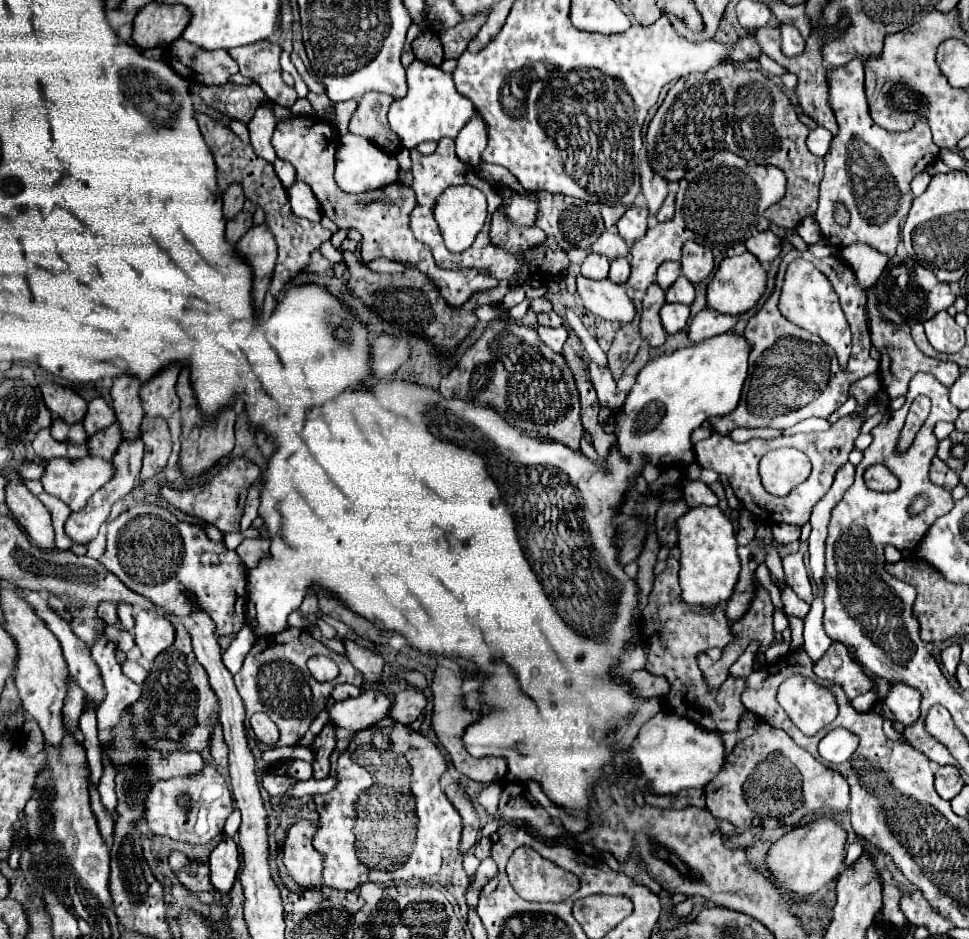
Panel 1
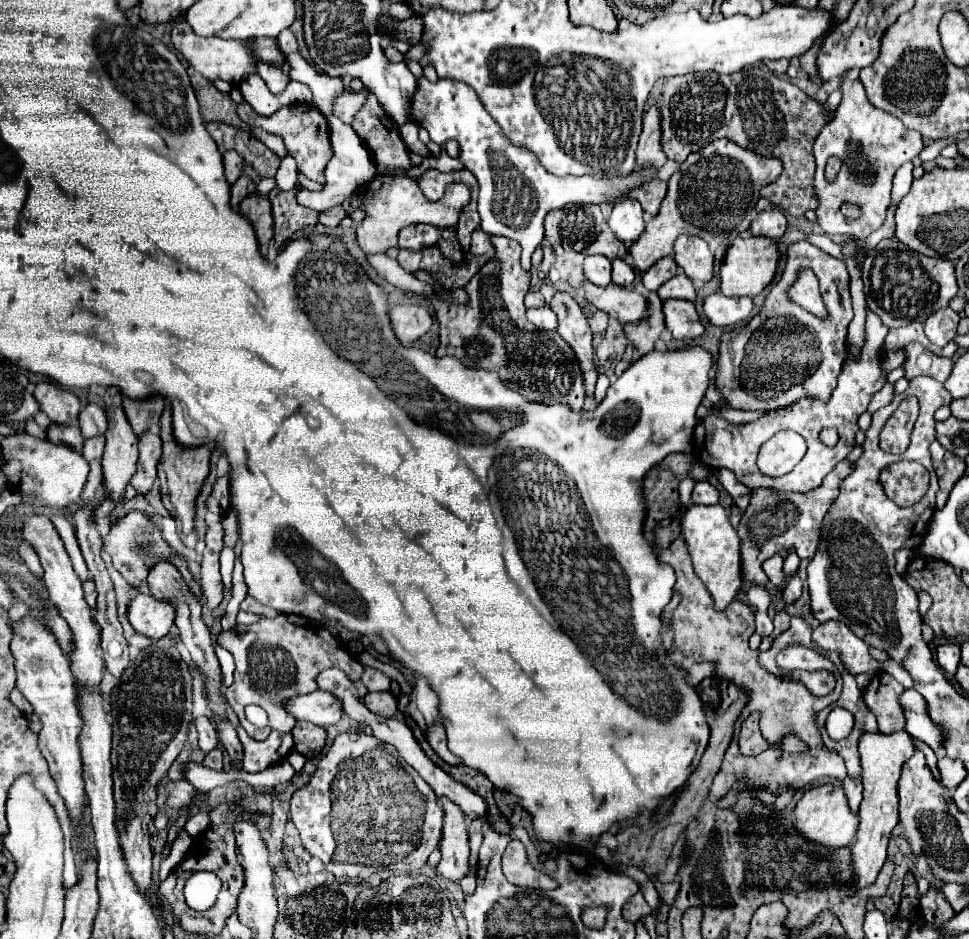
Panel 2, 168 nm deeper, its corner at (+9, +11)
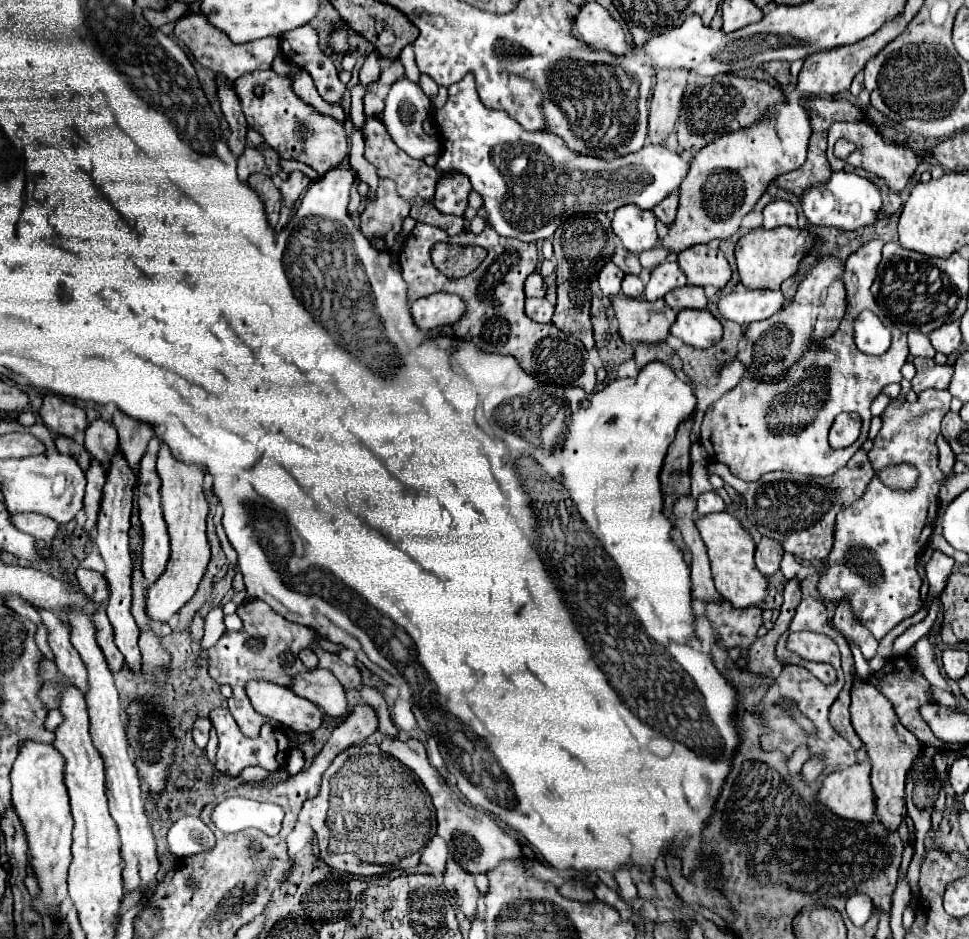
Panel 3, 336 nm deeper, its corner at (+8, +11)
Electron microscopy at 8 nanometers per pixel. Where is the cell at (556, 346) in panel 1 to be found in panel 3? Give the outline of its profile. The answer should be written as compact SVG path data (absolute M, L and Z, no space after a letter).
M527 299L525 301L525 313L531 321L537 323L551 323L555 307L547 299Z

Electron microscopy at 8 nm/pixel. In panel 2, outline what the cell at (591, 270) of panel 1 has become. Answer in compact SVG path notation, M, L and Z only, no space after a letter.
M588 255L584 261L584 273L594 285L606 287L612 283L612 263L602 255Z

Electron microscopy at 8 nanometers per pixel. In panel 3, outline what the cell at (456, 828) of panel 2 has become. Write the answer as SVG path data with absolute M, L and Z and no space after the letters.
M449 855L443 879L445 879L447 891L451 893L455 903L461 907L461 911L467 915L467 919L473 919L473 915L477 911L477 897L479 897L479 891L477 891L477 887L473 883L473 875L469 871L465 871Z

